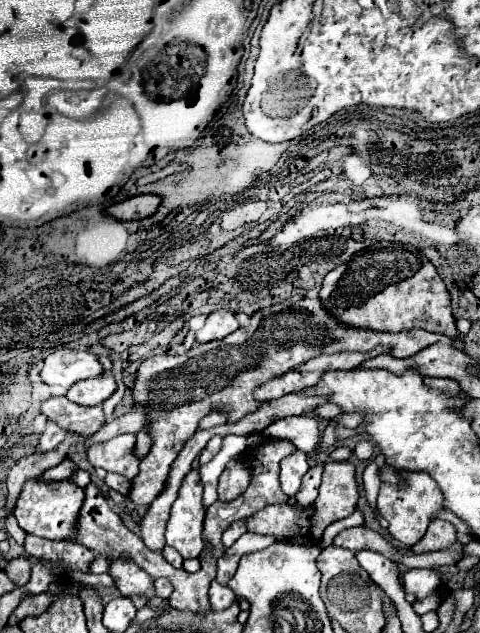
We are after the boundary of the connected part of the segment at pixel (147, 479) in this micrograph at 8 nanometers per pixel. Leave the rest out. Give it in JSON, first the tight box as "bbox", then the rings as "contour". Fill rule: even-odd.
{"bbox":[130,297,440,507],"contour":[[[316,297],[316,299],[300,299],[294,307],[286,309],[282,313],[274,313],[274,315],[256,313],[256,315],[250,317],[250,325],[248,327],[240,327],[238,331],[234,331],[230,337],[226,337],[222,341],[196,343],[186,355],[156,355],[156,357],[144,361],[142,367],[138,369],[132,397],[136,399],[136,403],[142,409],[146,409],[146,413],[150,417],[148,429],[152,433],[154,445],[152,445],[150,453],[140,463],[140,473],[134,479],[134,489],[130,493],[130,499],[136,505],[148,507],[150,501],[154,501],[154,497],[158,497],[158,493],[162,493],[162,487],[166,487],[166,477],[170,473],[174,457],[178,457],[178,453],[182,451],[182,445],[196,433],[198,421],[204,415],[208,415],[212,411],[226,411],[228,413],[228,423],[236,423],[244,415],[254,413],[258,407],[262,407],[252,397],[252,393],[254,393],[254,389],[258,385],[270,381],[272,377],[284,375],[288,369],[298,367],[306,359],[318,357],[322,353],[370,351],[376,345],[386,345],[386,343],[392,345],[392,355],[394,357],[412,357],[414,353],[418,353],[420,349],[424,349],[424,347],[428,347],[428,345],[432,345],[436,341],[440,341],[440,335],[428,333],[424,329],[410,329],[410,331],[400,331],[396,335],[386,335],[386,333],[374,333],[374,331],[360,331],[360,329],[342,327],[338,321],[334,321],[334,317],[322,307],[320,299]]]}

